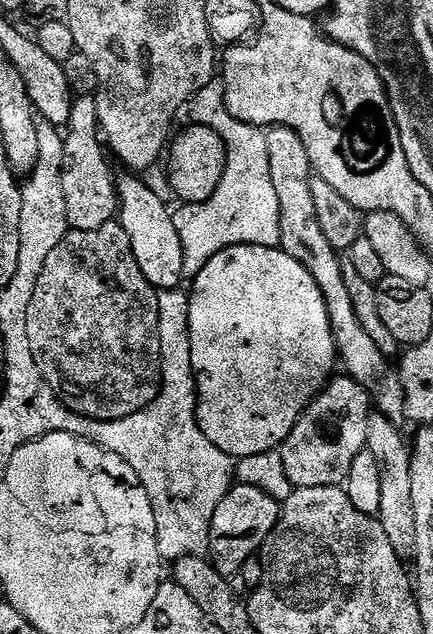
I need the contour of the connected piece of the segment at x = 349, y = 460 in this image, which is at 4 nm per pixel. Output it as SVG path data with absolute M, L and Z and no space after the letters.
M346 376L332 377L322 392L305 407L293 432L289 432L278 451L285 466L285 476L291 481L292 487L325 488L346 483L349 468L353 468L353 460L358 454L364 453L367 445L367 417L372 412L373 403L367 390L361 388L361 384Z

